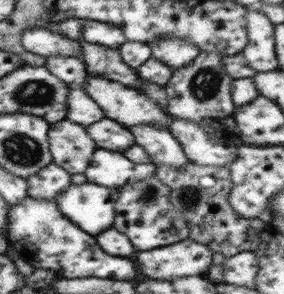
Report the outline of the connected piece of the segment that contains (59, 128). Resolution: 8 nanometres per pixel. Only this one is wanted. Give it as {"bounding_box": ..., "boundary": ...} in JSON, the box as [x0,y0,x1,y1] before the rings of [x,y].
{"bounding_box":[49,119,96,174],"boundary":[[[64,119],[52,123],[49,130],[49,149],[53,163],[70,174],[85,174],[96,152],[87,127]]]}

